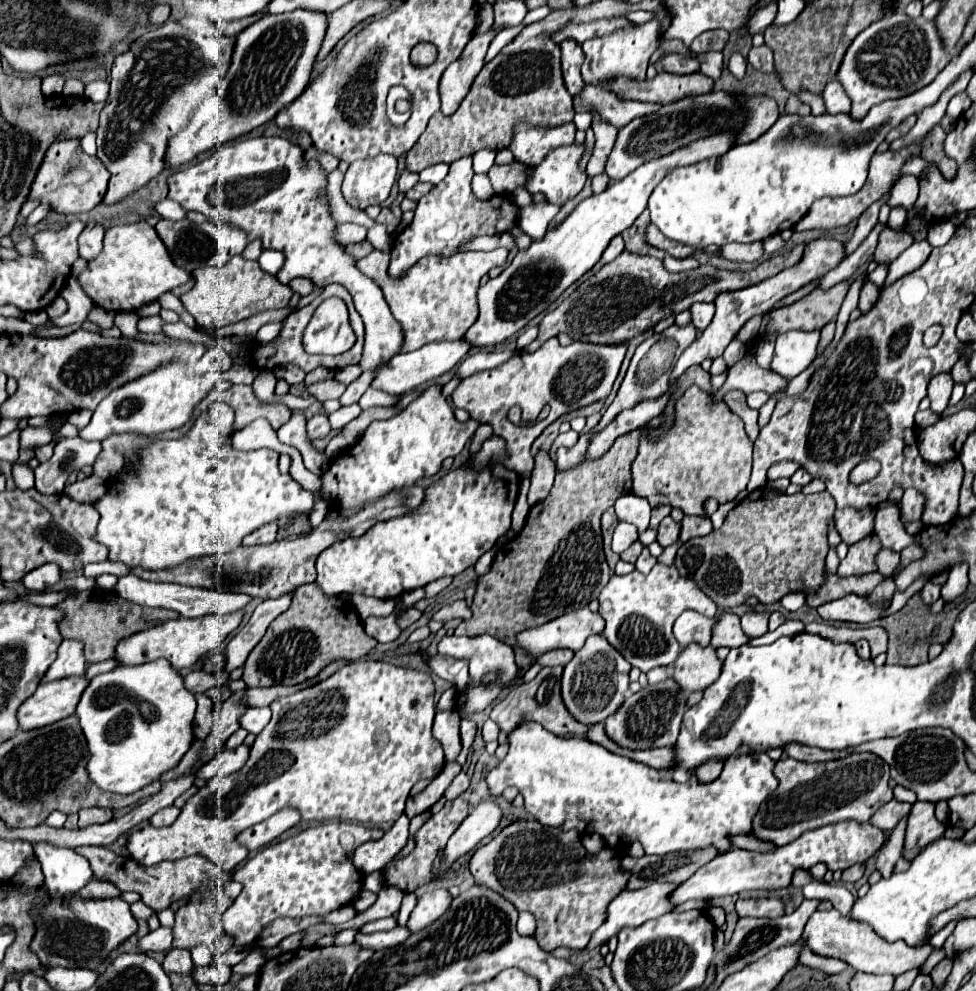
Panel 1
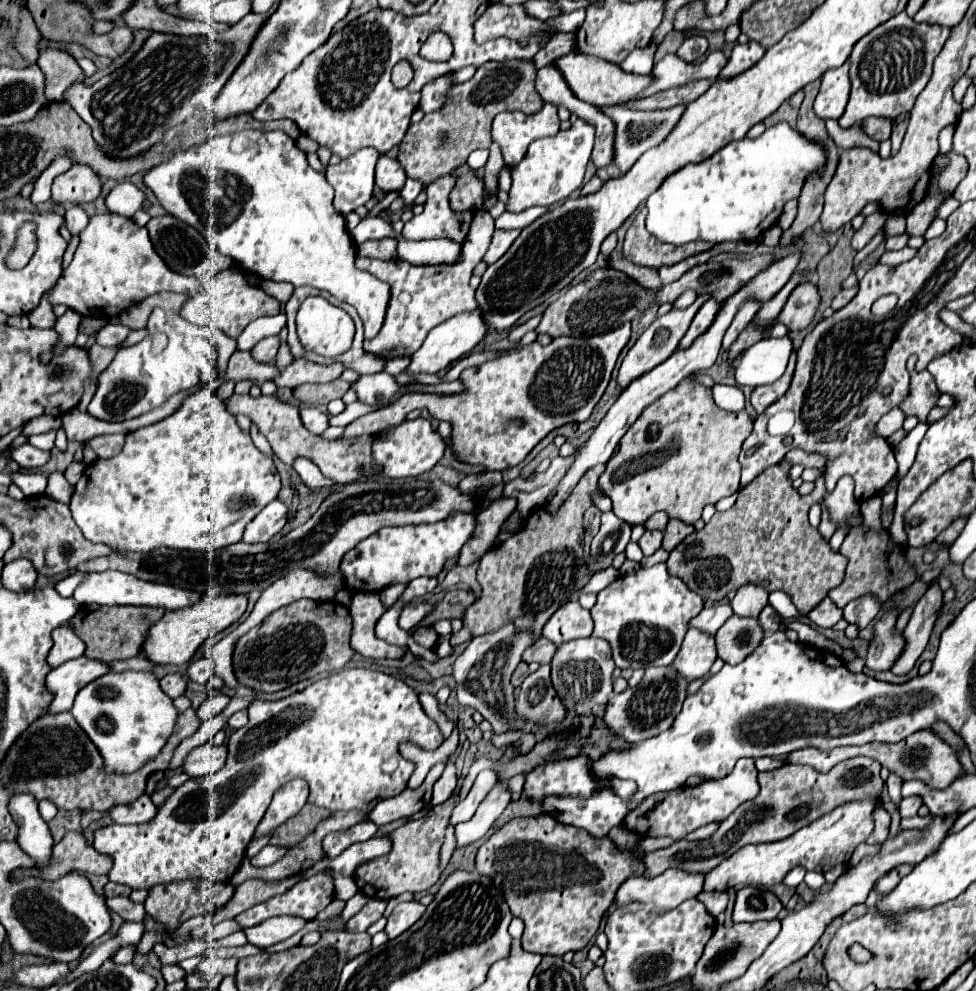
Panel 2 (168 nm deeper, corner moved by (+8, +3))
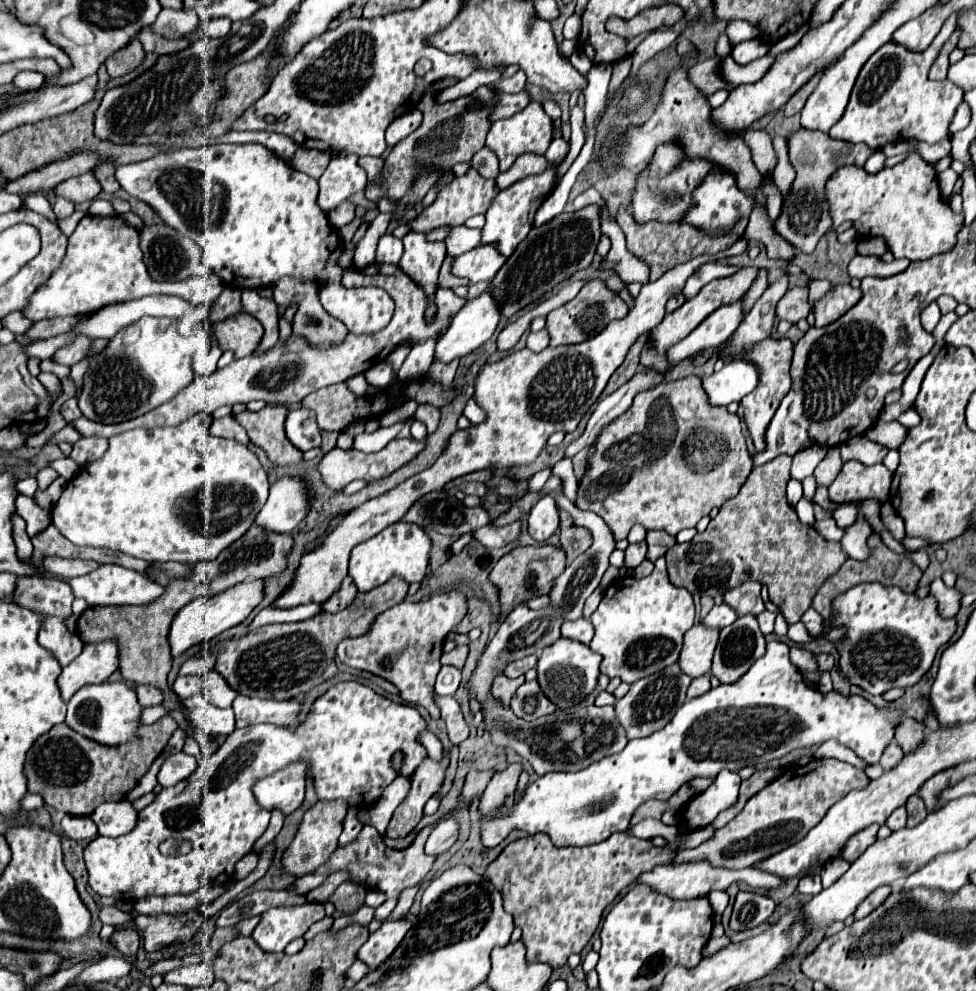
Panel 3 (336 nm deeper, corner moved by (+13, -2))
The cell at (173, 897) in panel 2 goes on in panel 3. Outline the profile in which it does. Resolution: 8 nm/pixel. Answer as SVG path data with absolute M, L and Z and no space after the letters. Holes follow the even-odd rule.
M197 910L185 914L159 914L137 916L135 926L143 934L143 946L147 952L161 950L173 942L185 942L201 926L203 916Z

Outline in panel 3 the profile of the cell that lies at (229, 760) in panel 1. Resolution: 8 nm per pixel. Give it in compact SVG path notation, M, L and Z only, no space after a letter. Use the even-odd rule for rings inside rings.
M175 752L159 770L159 784L161 786L175 786L177 782L189 778L197 770L197 758L185 752Z

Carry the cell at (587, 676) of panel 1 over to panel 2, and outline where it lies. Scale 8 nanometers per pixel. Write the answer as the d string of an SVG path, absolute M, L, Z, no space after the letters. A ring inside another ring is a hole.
M598 637L576 639L560 645L556 655L552 657L552 685L562 699L566 709L574 709L576 713L590 713L596 705L606 705L612 695L612 651L608 641Z

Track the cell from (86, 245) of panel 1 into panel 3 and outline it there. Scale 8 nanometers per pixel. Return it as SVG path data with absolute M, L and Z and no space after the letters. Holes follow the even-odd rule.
M57 198L57 202L55 202L55 208L53 208L53 212L57 214L57 218L69 218L71 214L73 214L73 202L69 202L69 200L65 200L65 198Z

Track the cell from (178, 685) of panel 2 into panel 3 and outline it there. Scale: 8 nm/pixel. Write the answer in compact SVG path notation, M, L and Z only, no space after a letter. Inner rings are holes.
M143 684L143 686L137 686L135 690L137 690L137 698L141 706L157 706L163 702L163 692L155 686Z

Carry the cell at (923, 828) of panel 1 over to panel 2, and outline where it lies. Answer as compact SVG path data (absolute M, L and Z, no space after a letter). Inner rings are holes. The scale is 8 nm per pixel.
M902 865L902 867L890 871L890 873L888 873L886 877L882 877L880 883L876 885L876 893L884 897L884 893L890 893L890 891L900 883L900 879L902 879L904 875L908 875L908 873L910 873L910 867L908 867L908 865Z

